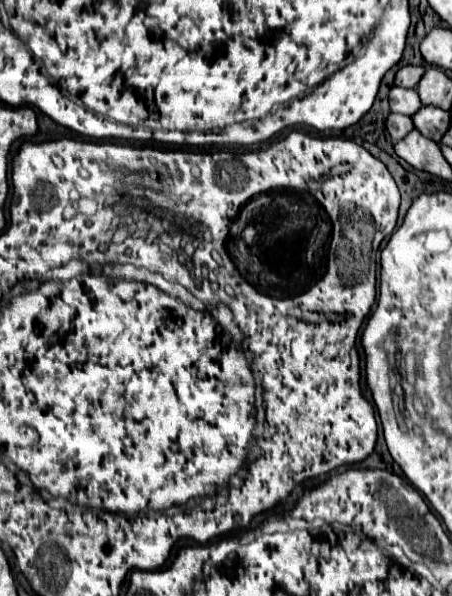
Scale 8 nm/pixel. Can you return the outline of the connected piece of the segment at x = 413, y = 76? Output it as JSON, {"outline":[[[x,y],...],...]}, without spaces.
{"outline":[[[403,66],[397,74],[395,74],[395,86],[401,86],[401,88],[415,88],[417,82],[421,80],[425,68],[423,66]]]}

